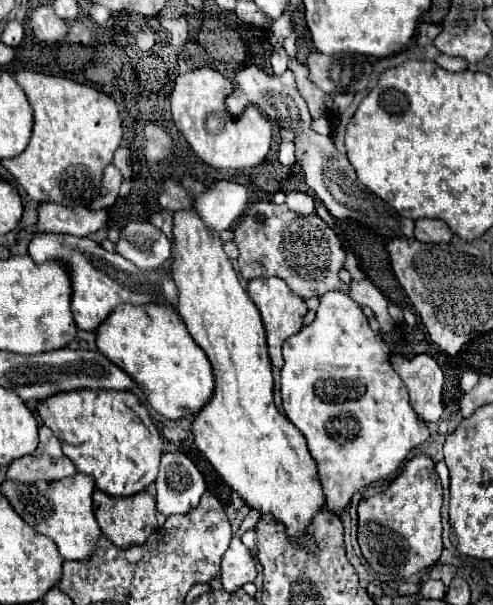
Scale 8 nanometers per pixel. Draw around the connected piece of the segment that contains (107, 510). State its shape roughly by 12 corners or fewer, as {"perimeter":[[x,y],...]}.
{"perimeter":[[94,491],[102,533],[120,549],[156,531],[148,491],[110,497]]}

